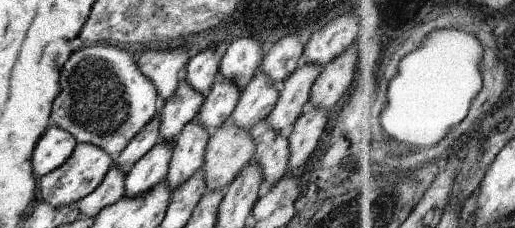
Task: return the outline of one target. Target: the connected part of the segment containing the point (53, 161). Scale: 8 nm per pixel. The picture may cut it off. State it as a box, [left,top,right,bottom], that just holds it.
[31,126,76,177]

